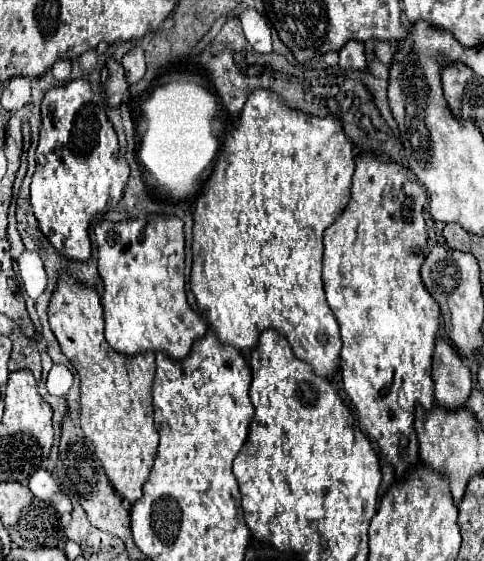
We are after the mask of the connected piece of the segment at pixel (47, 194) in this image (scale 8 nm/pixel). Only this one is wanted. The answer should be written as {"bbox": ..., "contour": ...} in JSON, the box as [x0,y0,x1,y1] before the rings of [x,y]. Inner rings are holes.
{"bbox":[30,79,130,261],"contour":[[[74,79],[66,85],[48,89],[42,99],[42,129],[36,147],[36,171],[30,185],[30,203],[38,219],[40,231],[62,255],[74,261],[86,261],[90,257],[88,225],[94,215],[116,207],[116,203],[122,199],[128,175],[130,167],[120,153],[116,131],[106,115],[104,95],[94,91],[86,79]]]}

